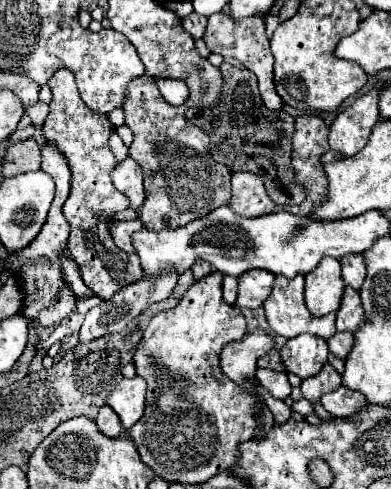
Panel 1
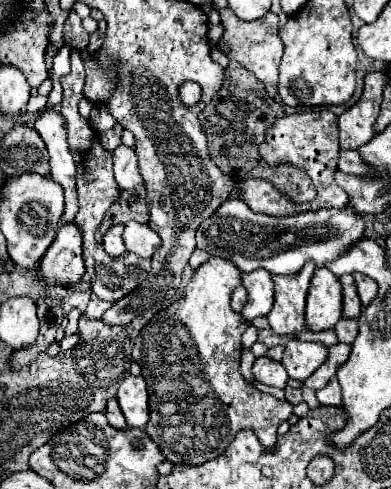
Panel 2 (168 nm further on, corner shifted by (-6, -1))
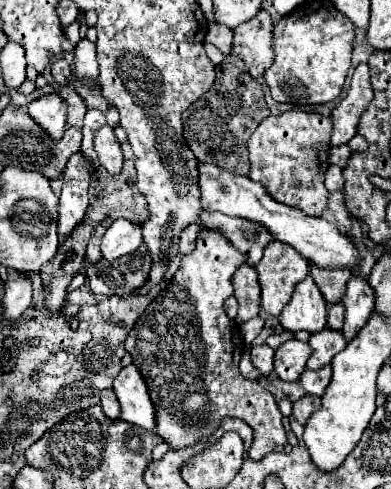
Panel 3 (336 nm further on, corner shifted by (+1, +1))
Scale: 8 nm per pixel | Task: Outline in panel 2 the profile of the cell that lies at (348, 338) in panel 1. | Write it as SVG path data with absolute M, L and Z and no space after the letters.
M342 318L342 320L334 326L334 330L336 330L340 342L352 344L354 338L356 338L356 334L358 334L358 320L356 320L356 318L352 318L352 320L350 320L350 318Z

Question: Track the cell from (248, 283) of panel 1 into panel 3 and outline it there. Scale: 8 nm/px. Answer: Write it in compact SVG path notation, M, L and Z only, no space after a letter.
M243 264L233 276L233 288L235 288L235 298L239 302L239 314L235 322L243 324L255 318L261 310L261 288L255 268Z

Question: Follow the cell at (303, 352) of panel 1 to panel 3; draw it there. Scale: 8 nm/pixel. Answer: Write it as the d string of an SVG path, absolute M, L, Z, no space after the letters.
M287 340L275 352L275 372L281 380L295 382L303 372L311 354L311 346L299 340Z

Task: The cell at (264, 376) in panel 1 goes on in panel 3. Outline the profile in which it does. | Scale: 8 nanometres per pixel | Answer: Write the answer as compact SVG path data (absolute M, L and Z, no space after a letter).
M265 344L251 348L251 362L263 376L269 376L273 372L273 354L275 352Z

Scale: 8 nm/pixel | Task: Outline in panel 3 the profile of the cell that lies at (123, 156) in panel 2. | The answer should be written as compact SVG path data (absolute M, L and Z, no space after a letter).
M103 126L95 134L95 152L99 154L99 164L107 168L109 174L121 174L123 170L123 152L117 136L111 126Z

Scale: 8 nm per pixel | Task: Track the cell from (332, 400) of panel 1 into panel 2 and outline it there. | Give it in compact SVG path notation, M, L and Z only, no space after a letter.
M332 378L324 388L316 390L316 398L318 398L318 402L320 402L320 404L324 404L324 406L336 406L336 408L338 408L338 406L340 406L340 402L342 402L338 380L336 380L336 378Z

